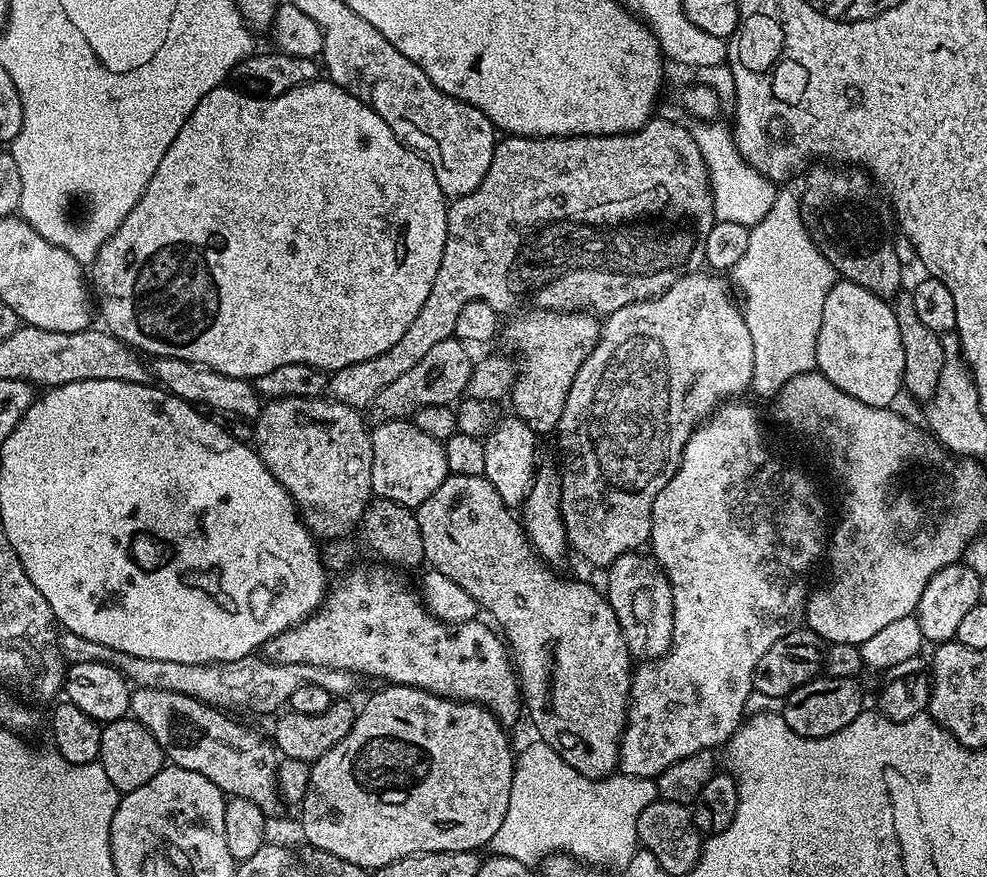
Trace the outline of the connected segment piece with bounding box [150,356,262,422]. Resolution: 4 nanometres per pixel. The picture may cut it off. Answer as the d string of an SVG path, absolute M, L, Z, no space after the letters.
M169 356L153 359L151 363L150 372L151 375L152 372L156 375L155 383L171 396L187 400L193 406L203 406L205 409L213 408L216 412L225 412L228 418L252 422L260 415L262 397L247 380L239 380L221 372L214 372L210 368L204 368L200 364L191 364Z

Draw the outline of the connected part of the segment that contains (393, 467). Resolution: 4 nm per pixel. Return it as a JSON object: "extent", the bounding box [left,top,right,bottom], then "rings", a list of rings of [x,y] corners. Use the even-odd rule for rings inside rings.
{"extent":[371,419,450,510],"rings":[[[411,419],[385,420],[371,429],[372,491],[379,499],[390,499],[413,510],[420,507],[450,475],[441,441],[430,438]]]}

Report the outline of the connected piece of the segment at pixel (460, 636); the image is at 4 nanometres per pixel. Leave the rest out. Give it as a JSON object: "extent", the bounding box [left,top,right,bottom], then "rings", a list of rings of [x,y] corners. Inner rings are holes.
{"extent":[274,562,522,726],"rings":[[[375,562],[376,564],[368,564],[365,568],[361,566],[353,567],[351,570],[343,573],[339,577],[340,580],[331,585],[330,591],[327,593],[326,599],[320,605],[318,611],[309,616],[303,624],[296,624],[293,628],[288,628],[282,634],[278,634],[274,638],[276,644],[275,655],[286,664],[309,664],[310,666],[322,666],[323,668],[341,668],[347,672],[363,674],[368,676],[377,676],[378,679],[384,680],[389,685],[408,684],[412,688],[421,688],[427,692],[434,693],[435,696],[444,696],[447,700],[458,700],[461,702],[475,702],[482,707],[488,709],[496,715],[497,720],[505,726],[511,726],[519,716],[522,716],[522,693],[520,690],[520,682],[518,673],[514,667],[513,661],[510,659],[509,649],[506,647],[505,641],[501,639],[495,631],[491,632],[486,625],[480,624],[479,619],[467,620],[464,624],[449,626],[443,620],[437,620],[431,612],[424,606],[421,593],[416,592],[410,585],[404,581],[403,571],[397,570],[395,567],[389,566],[384,562]]]}

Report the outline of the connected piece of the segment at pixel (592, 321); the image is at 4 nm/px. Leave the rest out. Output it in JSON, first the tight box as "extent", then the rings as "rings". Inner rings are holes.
{"extent":[502,310,601,434],"rings":[[[528,310],[509,320],[512,321],[509,324],[507,321],[502,336],[508,339],[518,361],[516,383],[510,392],[510,400],[516,403],[515,415],[526,421],[537,434],[555,433],[560,427],[562,410],[566,410],[570,386],[600,341],[601,321],[587,312],[547,310]]]}

